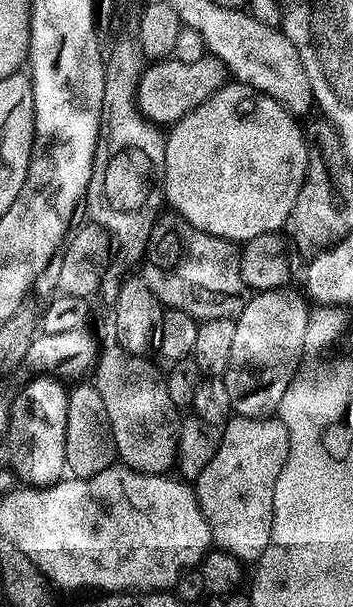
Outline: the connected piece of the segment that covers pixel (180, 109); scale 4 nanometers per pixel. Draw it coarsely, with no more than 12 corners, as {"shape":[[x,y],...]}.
{"shape":[[220,59],[154,60],[138,111],[173,124],[228,81]]}

